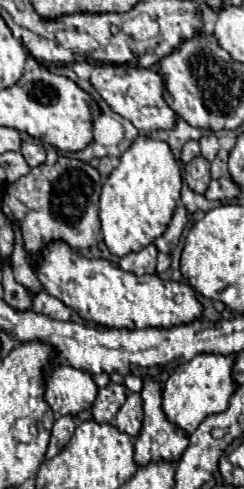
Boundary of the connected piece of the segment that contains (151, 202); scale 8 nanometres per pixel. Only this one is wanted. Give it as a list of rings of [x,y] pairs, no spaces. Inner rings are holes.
[[[139,137],[119,159],[119,167],[109,175],[109,179],[103,185],[101,193],[101,205],[99,205],[99,219],[101,219],[101,231],[103,241],[111,255],[125,257],[127,253],[141,251],[143,247],[151,245],[157,237],[161,237],[173,217],[173,211],[179,201],[181,191],[181,173],[175,163],[175,157],[167,143],[155,141],[149,137]]]

